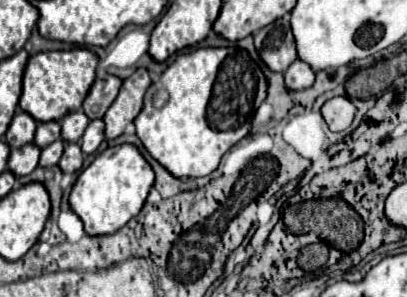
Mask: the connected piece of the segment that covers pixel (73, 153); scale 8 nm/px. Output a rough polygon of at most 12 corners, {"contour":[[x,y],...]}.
{"contour":[[67,144],[57,166],[65,174],[79,172],[83,152]]}

